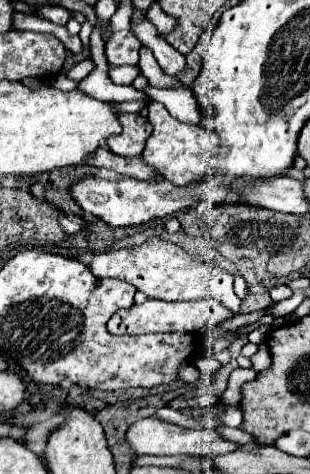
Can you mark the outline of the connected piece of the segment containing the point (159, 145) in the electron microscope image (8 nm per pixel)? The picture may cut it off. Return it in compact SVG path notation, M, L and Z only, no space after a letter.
M150 101L147 110L147 119L152 124L154 132L148 138L146 148L142 152L144 162L156 168L166 180L170 180L176 186L186 186L190 182L206 178L214 162L214 150L218 146L216 134L210 134L202 126L186 124L186 122L172 118L164 105L159 102Z

